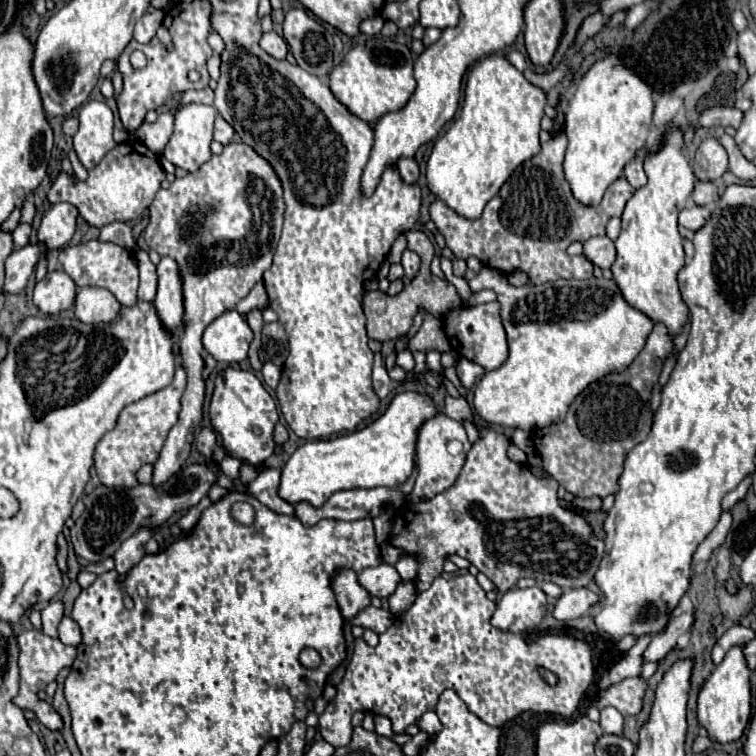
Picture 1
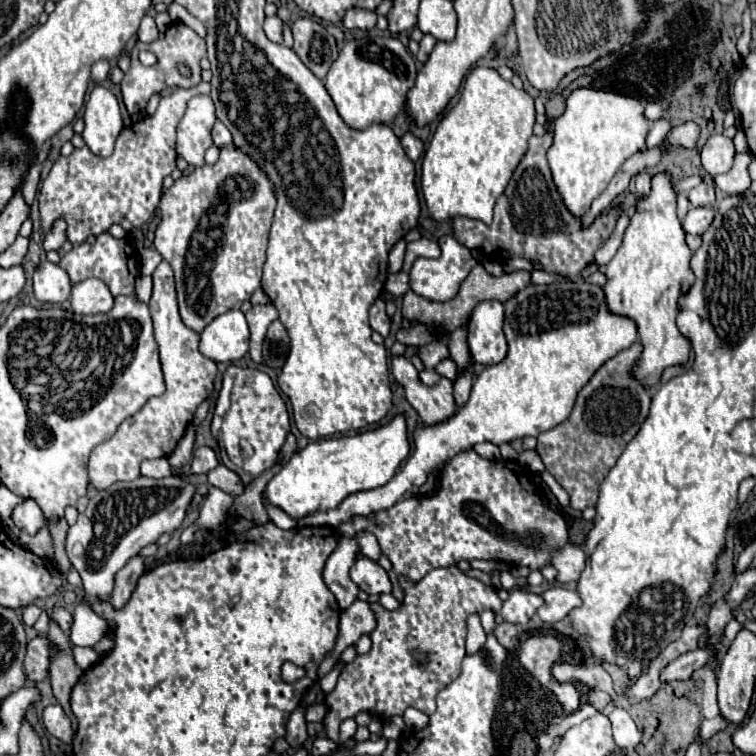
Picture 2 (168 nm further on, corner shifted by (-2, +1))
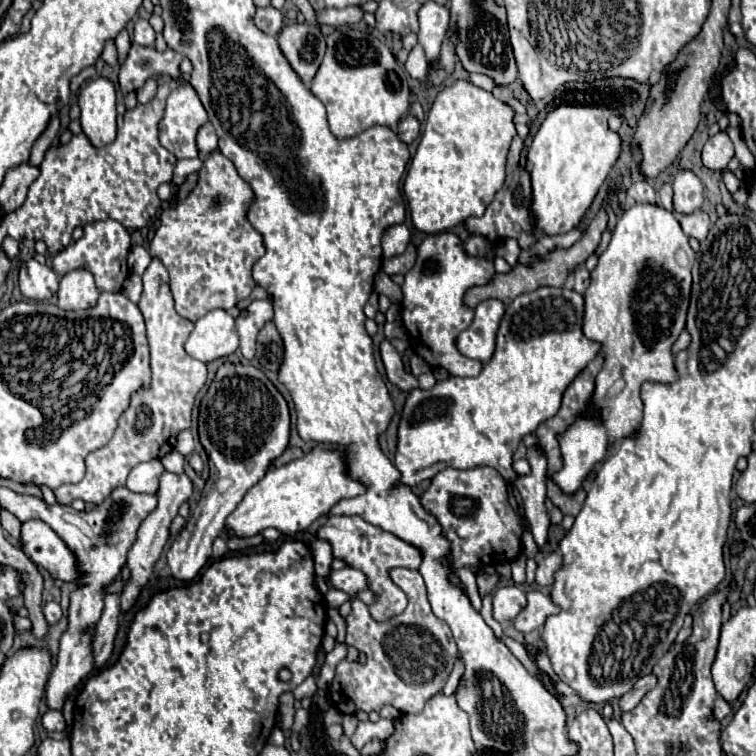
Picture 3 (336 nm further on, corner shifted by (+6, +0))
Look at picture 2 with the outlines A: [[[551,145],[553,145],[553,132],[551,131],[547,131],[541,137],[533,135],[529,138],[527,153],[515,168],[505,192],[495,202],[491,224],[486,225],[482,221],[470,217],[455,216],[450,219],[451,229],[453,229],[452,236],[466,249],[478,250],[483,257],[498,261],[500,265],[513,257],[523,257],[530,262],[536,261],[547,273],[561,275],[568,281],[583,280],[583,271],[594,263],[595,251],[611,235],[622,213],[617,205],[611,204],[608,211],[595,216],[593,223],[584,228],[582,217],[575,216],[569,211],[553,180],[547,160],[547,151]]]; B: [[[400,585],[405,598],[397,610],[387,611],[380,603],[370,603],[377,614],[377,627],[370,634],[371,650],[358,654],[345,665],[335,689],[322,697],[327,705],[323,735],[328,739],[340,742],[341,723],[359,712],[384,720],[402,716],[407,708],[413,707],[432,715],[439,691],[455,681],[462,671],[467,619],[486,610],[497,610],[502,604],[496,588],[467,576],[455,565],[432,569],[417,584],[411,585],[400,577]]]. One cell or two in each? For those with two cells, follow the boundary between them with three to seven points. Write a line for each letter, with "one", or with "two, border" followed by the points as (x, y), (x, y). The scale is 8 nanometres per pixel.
A: one
B: one

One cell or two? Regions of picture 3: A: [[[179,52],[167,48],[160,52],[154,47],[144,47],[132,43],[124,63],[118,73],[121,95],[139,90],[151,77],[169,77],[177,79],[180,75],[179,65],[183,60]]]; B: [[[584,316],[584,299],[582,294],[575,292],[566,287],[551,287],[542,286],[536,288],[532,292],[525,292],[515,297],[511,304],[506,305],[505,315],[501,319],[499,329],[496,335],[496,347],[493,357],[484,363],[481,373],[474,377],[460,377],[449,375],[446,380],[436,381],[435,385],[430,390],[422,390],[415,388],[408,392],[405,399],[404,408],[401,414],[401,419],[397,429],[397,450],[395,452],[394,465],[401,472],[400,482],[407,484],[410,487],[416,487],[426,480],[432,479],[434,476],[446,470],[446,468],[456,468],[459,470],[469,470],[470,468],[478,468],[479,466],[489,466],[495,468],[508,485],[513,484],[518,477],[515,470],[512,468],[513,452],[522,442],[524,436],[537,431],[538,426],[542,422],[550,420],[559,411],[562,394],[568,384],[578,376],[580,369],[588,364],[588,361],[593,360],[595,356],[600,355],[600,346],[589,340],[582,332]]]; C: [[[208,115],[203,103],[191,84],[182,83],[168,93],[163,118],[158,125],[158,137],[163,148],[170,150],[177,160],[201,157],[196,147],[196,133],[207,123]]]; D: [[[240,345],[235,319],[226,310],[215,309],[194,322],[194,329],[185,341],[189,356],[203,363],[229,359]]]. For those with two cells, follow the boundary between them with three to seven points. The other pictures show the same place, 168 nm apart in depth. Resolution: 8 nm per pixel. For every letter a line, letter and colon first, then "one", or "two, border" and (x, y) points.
A: one
B: one
C: one
D: one

